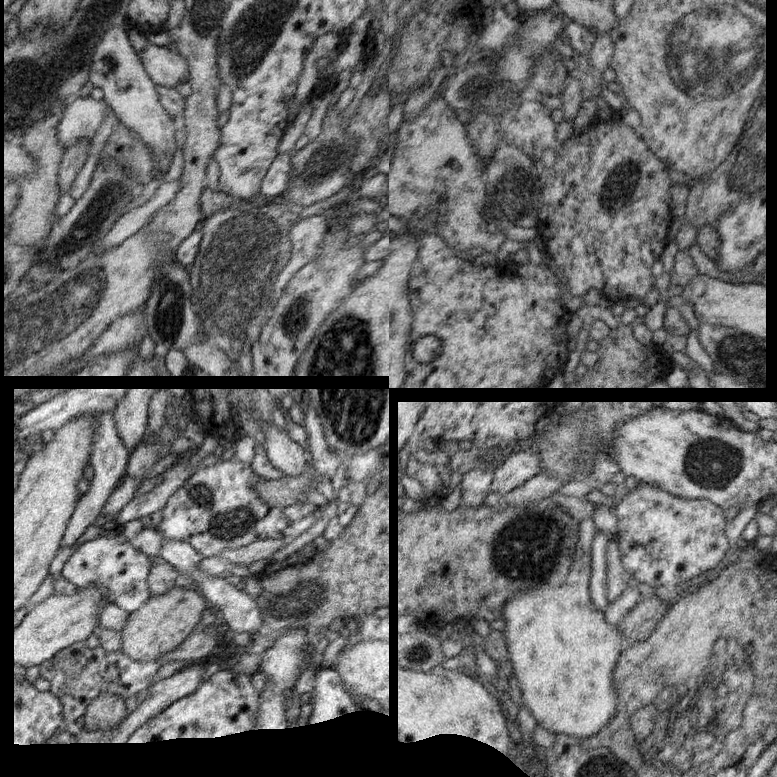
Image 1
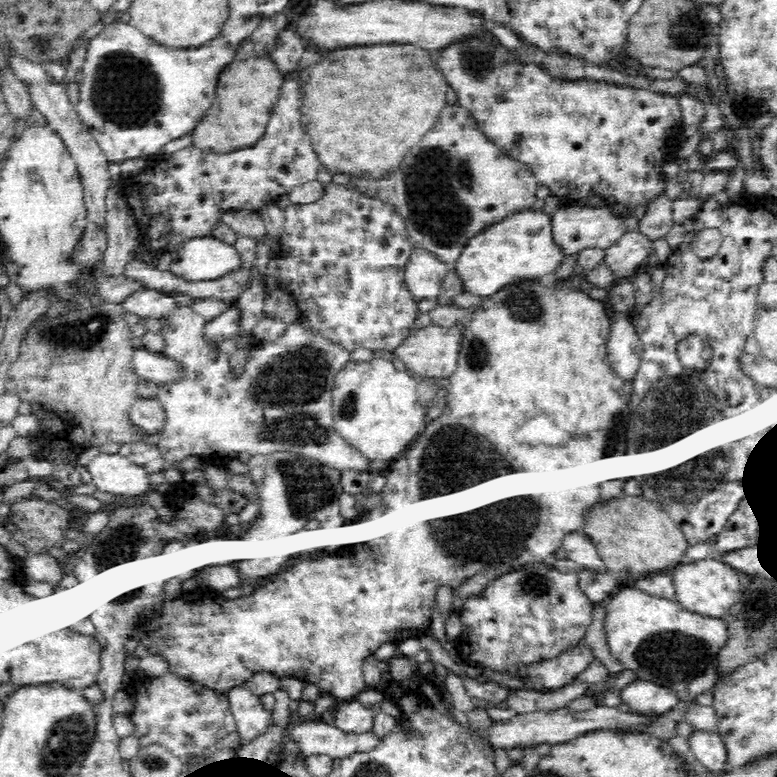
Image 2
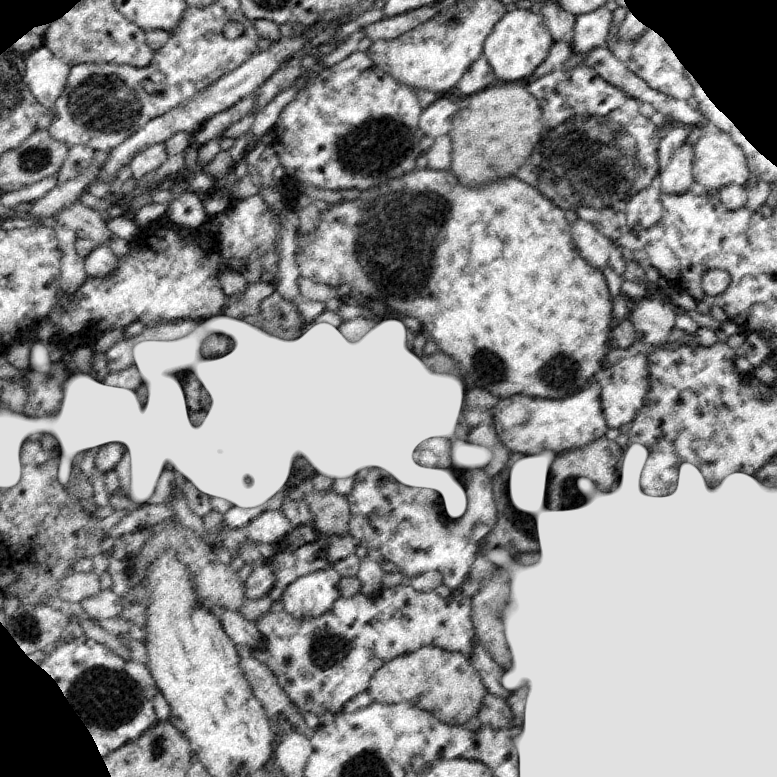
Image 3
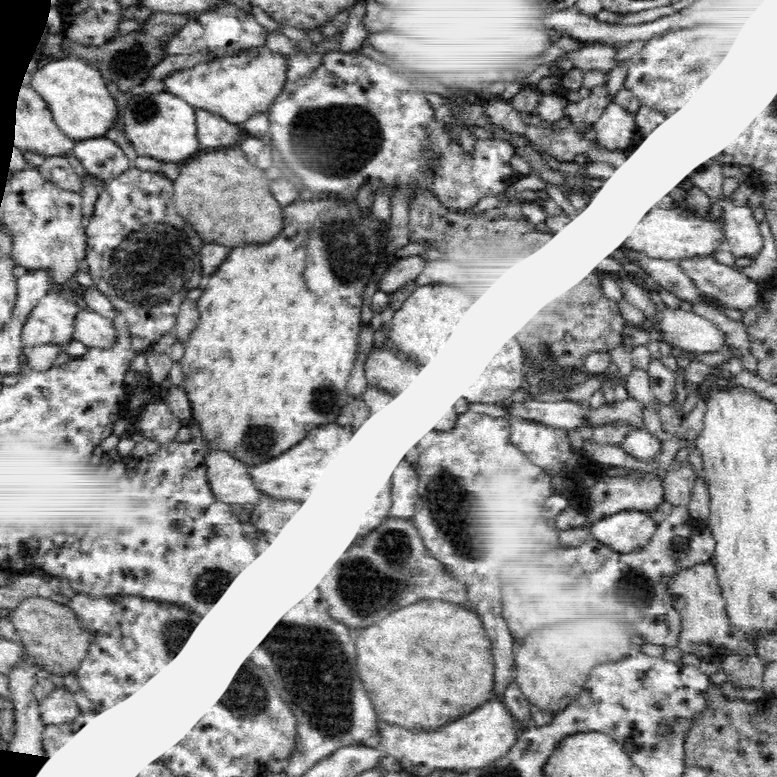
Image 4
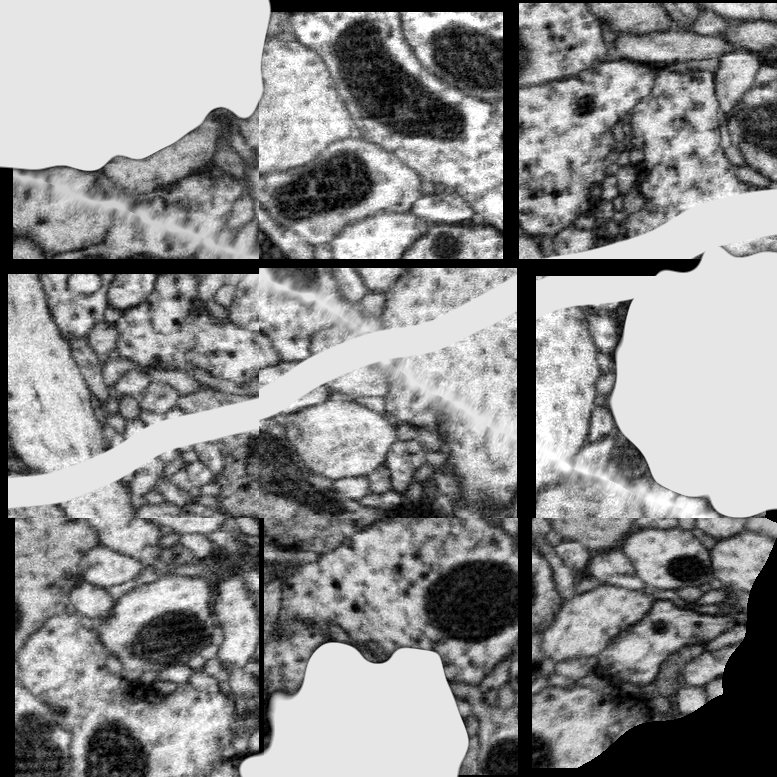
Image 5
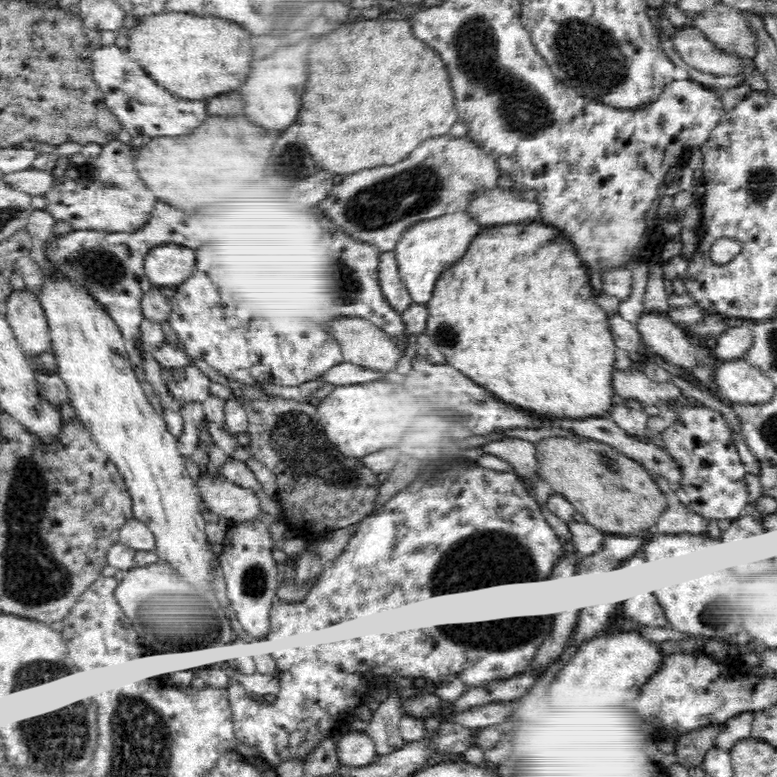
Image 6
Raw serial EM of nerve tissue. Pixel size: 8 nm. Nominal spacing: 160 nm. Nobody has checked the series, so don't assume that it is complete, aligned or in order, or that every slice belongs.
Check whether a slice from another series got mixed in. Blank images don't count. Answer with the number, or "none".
1

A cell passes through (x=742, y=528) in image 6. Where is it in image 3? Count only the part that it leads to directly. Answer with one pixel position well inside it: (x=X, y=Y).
(x=591, y=29)

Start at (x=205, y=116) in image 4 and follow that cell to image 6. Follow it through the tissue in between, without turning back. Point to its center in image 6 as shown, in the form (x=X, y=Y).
(x=641, y=605)

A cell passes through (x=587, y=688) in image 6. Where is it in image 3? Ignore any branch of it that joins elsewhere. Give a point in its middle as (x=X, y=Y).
(x=434, y=54)

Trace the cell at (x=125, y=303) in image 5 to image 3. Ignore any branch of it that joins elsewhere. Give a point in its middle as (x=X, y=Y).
(x=309, y=596)

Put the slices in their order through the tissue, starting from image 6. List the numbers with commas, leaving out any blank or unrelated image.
6, 5, 4, 3, 2

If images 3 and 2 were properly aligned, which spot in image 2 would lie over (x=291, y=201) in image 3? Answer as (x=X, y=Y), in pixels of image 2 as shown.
(x=431, y=601)

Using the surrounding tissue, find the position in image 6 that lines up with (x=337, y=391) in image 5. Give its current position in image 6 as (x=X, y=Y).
(x=364, y=368)

